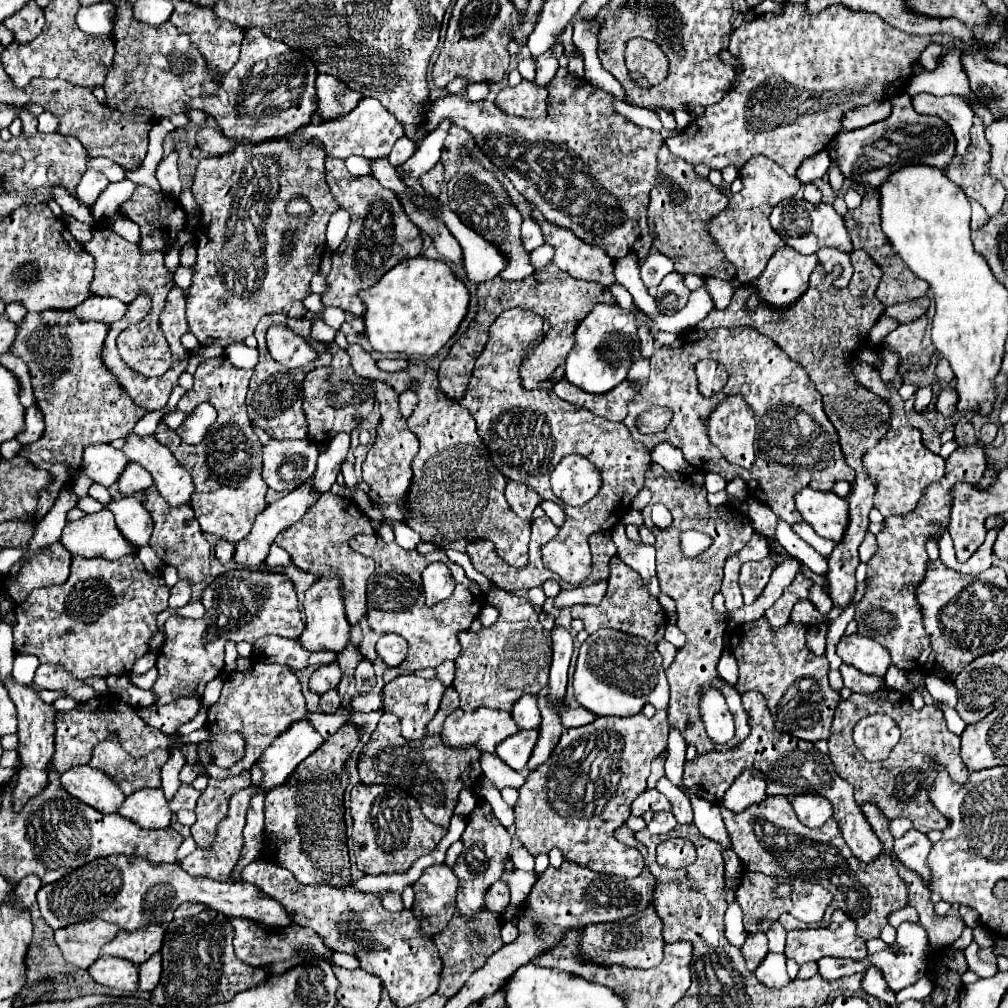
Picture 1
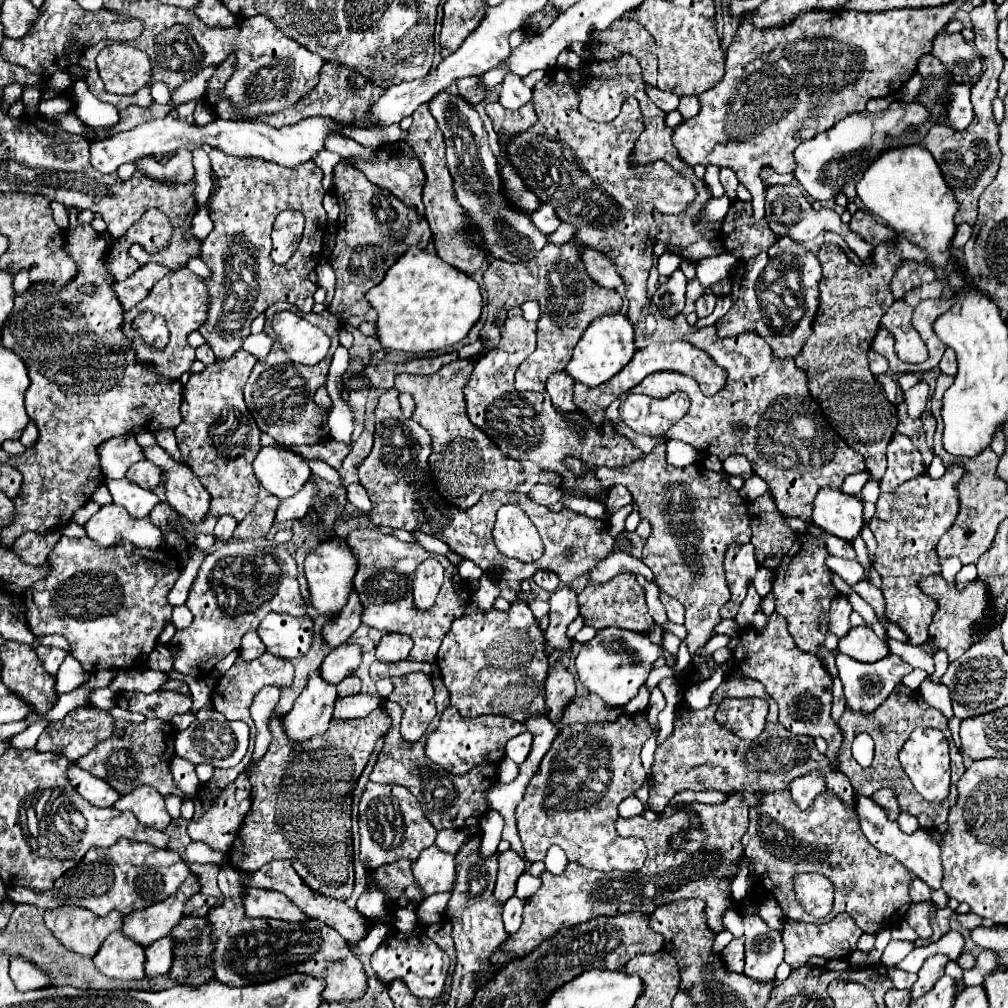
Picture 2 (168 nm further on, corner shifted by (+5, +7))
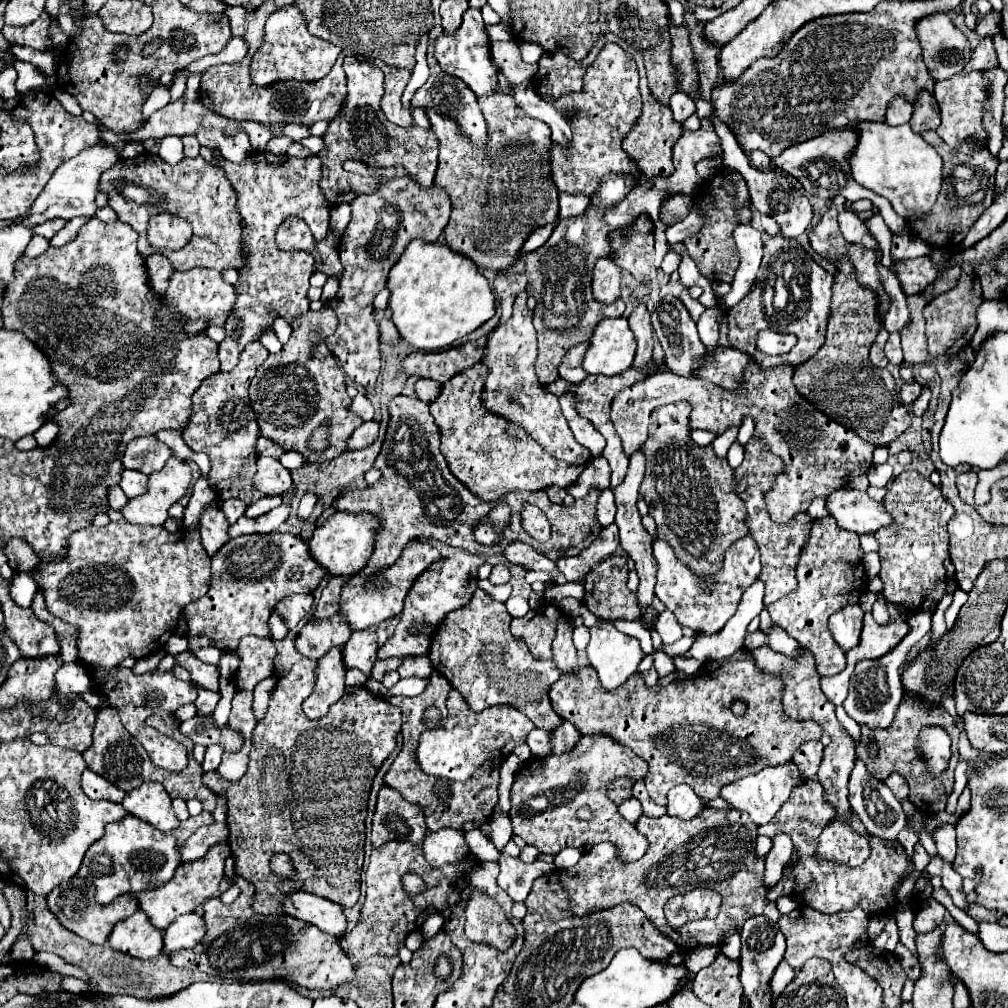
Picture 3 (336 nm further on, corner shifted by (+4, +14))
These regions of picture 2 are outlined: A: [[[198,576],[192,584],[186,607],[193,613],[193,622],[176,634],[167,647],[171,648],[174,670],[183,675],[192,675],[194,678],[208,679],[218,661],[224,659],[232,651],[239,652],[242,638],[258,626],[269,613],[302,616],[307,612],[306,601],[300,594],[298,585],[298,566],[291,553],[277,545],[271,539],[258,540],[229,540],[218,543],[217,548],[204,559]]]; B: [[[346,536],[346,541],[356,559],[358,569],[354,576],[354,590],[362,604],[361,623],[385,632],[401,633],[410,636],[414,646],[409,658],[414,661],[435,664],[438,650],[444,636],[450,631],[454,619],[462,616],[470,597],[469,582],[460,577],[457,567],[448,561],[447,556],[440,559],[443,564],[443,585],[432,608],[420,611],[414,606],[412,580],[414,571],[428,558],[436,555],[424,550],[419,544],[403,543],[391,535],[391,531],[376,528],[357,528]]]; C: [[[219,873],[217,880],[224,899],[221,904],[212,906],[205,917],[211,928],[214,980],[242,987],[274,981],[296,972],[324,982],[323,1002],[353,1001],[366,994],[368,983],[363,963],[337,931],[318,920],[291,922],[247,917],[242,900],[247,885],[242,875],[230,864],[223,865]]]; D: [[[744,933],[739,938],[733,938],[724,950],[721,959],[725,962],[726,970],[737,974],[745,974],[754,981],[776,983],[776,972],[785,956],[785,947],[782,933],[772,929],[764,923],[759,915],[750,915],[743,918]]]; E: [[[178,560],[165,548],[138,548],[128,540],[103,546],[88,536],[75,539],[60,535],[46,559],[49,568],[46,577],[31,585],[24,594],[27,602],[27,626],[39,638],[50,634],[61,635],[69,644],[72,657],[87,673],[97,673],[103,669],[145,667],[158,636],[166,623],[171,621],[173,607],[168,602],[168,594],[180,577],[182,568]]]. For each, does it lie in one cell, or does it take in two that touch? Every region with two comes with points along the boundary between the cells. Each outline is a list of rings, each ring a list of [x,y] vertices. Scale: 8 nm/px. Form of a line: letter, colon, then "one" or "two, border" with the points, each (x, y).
A: one
B: one
C: one
D: two, border (743, 936), (744, 955), (743, 973)
E: one

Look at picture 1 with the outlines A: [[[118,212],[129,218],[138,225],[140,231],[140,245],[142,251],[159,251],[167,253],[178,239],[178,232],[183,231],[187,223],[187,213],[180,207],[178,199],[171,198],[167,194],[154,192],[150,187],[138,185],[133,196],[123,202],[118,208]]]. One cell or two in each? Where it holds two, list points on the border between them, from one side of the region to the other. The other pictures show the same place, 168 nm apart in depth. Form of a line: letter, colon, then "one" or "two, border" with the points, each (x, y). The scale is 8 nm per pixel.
A: one

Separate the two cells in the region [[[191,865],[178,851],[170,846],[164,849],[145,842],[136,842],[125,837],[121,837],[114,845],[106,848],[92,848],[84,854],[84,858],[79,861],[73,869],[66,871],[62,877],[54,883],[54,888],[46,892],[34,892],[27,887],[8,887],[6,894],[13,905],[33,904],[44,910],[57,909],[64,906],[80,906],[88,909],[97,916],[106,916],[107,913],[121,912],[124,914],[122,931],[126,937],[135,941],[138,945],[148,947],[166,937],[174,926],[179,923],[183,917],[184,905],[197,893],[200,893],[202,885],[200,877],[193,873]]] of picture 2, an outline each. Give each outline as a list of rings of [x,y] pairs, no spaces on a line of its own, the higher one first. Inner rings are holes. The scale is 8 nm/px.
[[[121,837],[114,845],[106,848],[92,848],[84,854],[84,858],[79,861],[73,869],[66,871],[62,877],[54,883],[54,888],[46,892],[34,892],[27,887],[8,887],[6,894],[13,905],[33,904],[44,910],[57,909],[64,906],[80,906],[88,909],[97,916],[106,916],[107,913],[121,912],[125,915],[137,911],[137,909],[150,908],[150,905],[165,901],[167,897],[173,896],[188,876],[193,874],[191,865],[178,851],[170,846],[164,849],[145,842],[136,842],[125,837]]]
[[[193,873],[187,877],[177,893],[167,897],[165,901],[125,915],[122,926],[124,935],[143,947],[166,937],[185,916],[186,902],[194,894],[201,892],[200,883],[200,877]]]

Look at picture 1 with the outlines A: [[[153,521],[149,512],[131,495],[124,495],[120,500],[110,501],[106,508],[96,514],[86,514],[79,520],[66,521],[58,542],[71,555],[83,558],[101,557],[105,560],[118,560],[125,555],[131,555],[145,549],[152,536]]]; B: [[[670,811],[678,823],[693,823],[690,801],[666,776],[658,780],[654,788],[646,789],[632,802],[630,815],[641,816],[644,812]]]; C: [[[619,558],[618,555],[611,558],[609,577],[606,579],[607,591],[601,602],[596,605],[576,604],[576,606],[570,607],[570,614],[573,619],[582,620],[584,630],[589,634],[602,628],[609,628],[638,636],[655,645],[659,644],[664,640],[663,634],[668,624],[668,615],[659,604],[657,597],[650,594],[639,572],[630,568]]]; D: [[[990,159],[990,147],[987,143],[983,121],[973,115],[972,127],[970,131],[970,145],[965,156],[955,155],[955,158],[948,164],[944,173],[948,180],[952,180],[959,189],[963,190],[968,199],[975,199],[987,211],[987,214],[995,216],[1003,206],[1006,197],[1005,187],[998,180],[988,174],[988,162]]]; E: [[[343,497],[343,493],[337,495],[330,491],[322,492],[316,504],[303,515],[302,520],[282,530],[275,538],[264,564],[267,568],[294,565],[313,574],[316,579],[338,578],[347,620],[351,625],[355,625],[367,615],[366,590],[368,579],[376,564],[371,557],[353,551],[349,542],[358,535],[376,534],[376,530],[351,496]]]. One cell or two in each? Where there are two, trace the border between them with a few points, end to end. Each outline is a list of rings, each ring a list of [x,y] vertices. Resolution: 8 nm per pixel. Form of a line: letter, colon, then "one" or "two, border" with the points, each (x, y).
A: two, border (106, 508), (114, 515), (114, 522), (120, 534), (136, 550)
B: two, border (654, 788), (656, 787), (666, 797), (670, 804), (670, 810)
C: one
D: one
E: two, border (273, 543), (276, 543), (288, 553), (293, 564)

